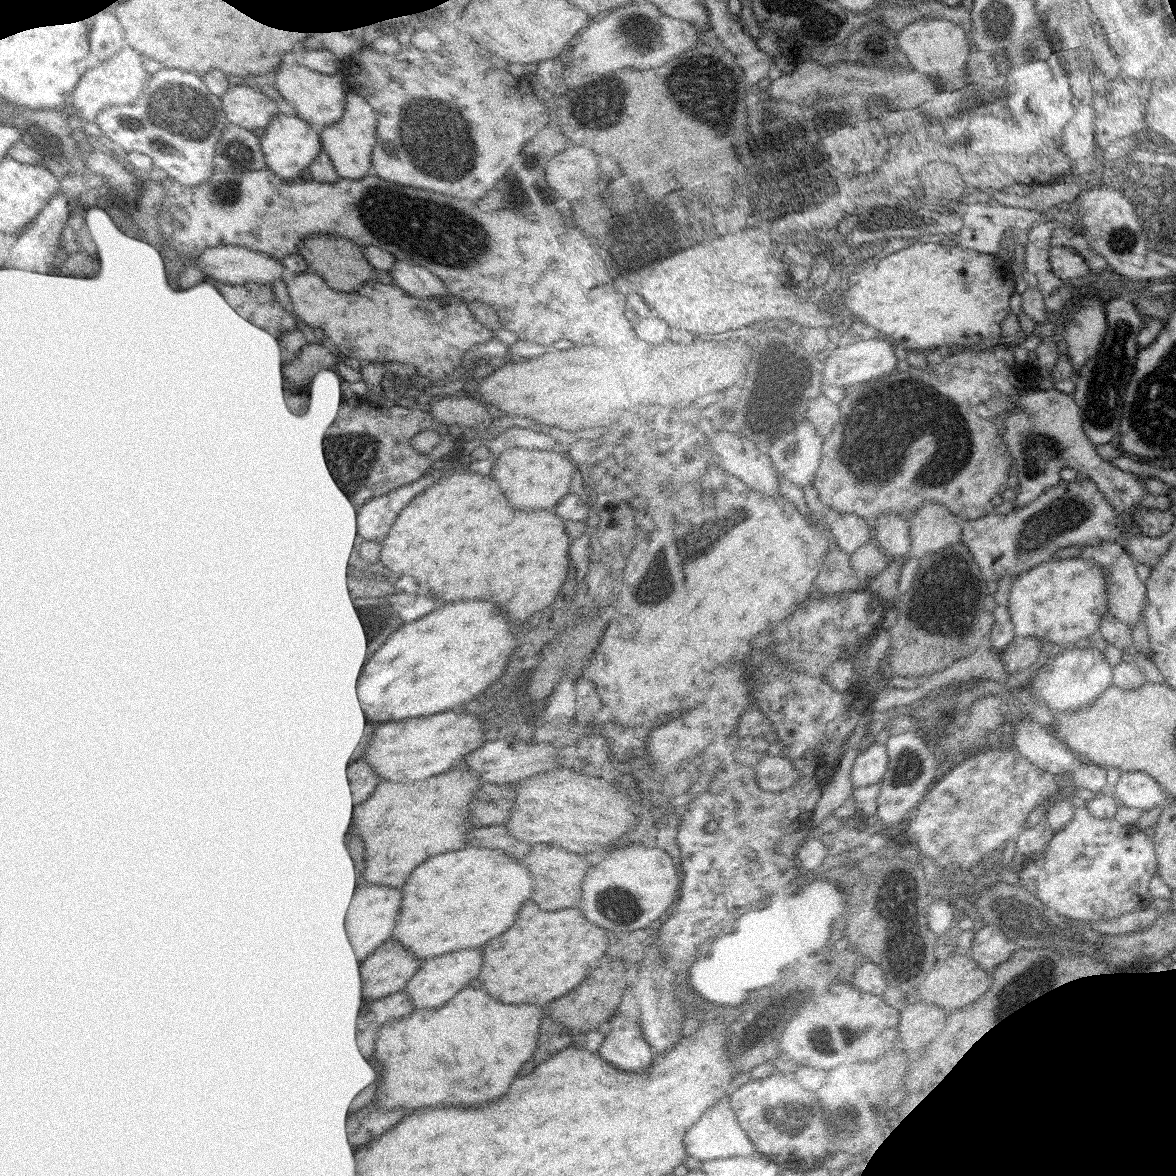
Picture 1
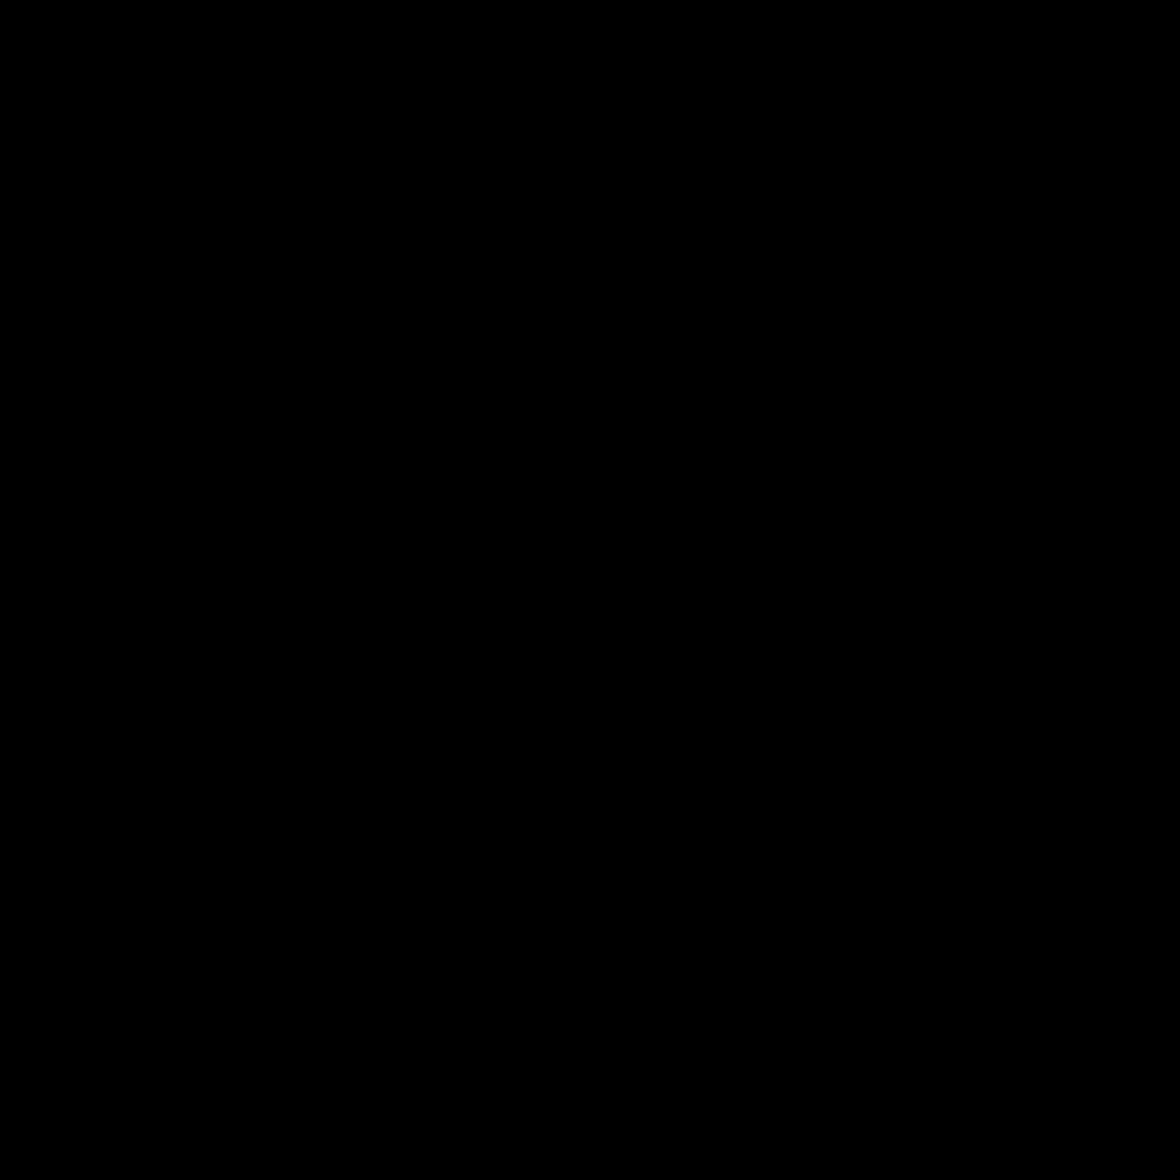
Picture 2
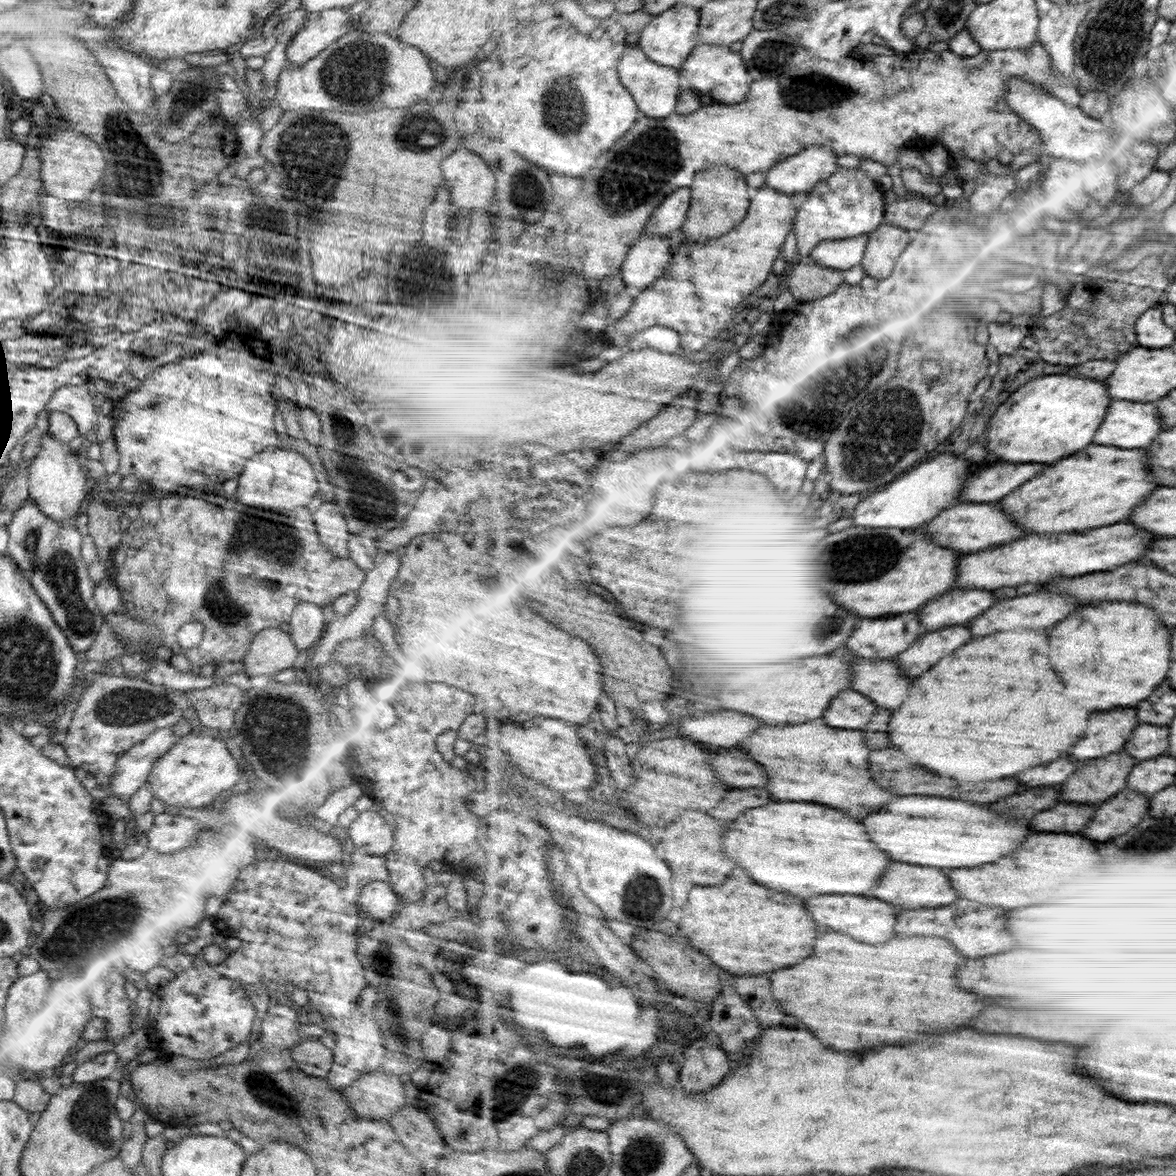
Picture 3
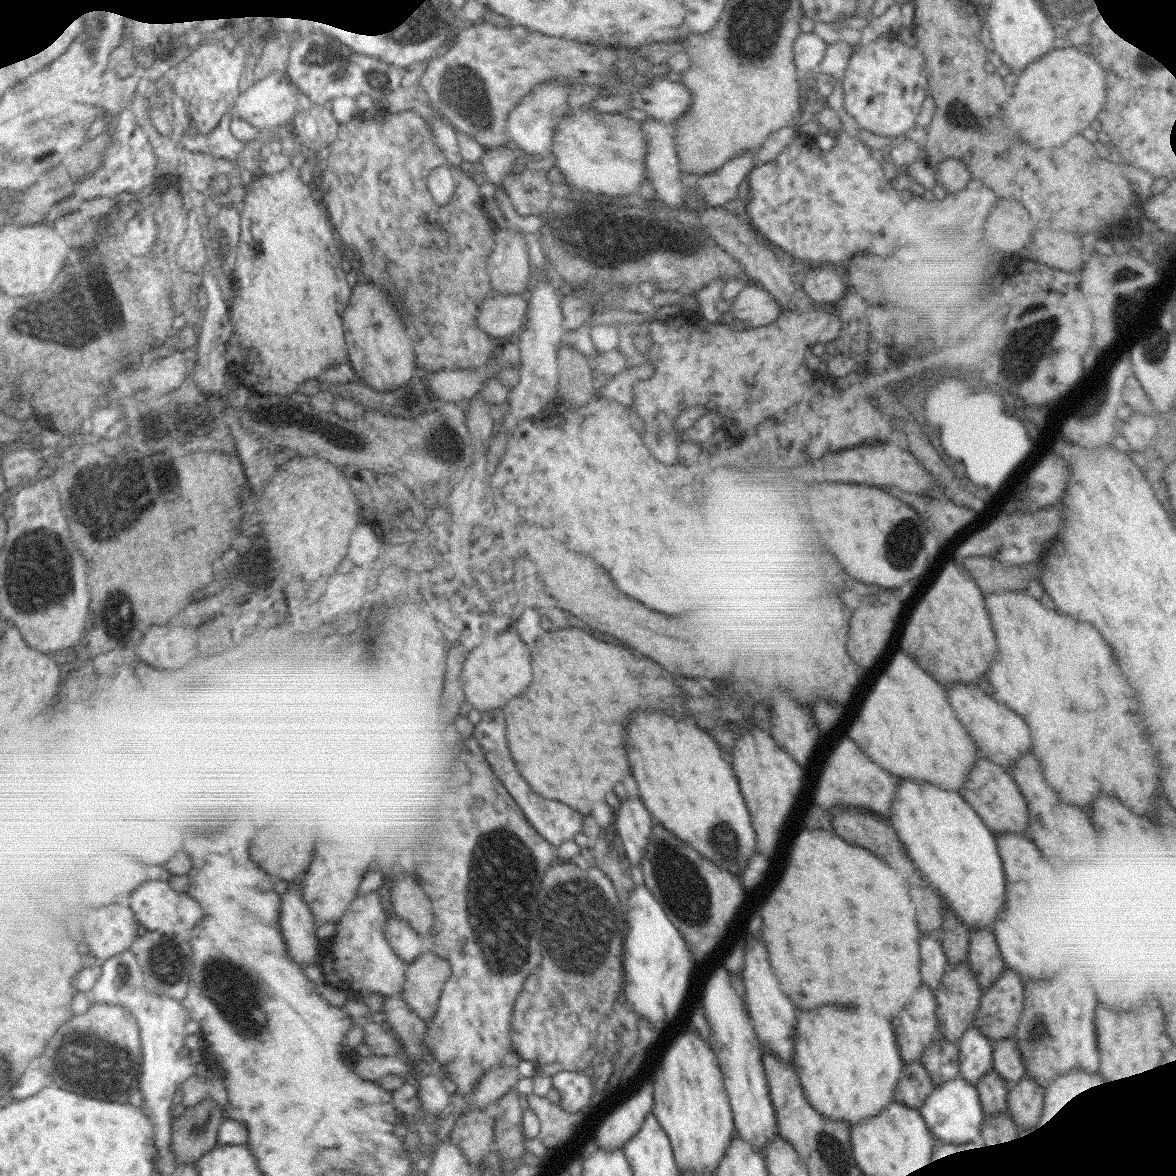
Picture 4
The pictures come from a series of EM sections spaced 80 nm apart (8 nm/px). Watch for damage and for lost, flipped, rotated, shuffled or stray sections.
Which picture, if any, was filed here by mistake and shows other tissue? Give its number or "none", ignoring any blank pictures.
none

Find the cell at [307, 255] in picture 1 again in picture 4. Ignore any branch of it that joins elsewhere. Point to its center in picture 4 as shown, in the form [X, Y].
[283, 847]

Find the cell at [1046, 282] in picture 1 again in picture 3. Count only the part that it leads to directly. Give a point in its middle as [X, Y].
[76, 403]

